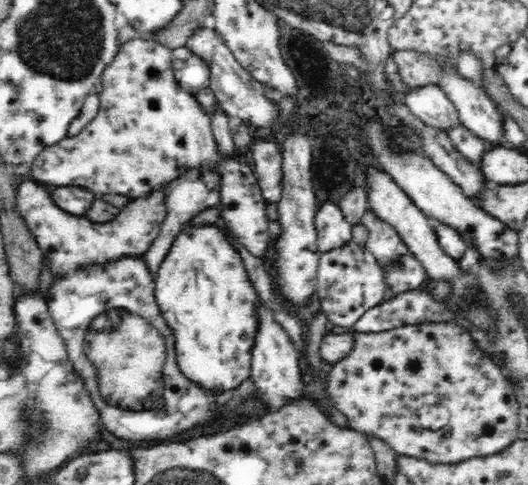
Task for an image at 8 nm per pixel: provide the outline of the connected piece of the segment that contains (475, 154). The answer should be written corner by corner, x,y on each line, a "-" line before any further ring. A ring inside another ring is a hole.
460,124
448,128
447,133
450,141
452,141
452,145
460,151
460,155
468,163
474,163
474,165
480,167
481,171
482,157
493,145
476,136
471,130

